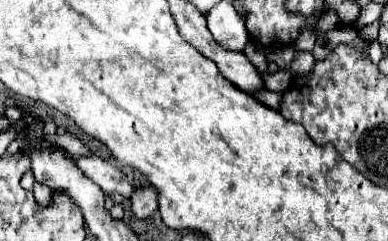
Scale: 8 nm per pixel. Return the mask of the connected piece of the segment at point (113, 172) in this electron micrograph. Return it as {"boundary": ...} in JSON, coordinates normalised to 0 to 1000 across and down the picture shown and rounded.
{"boundary":[[[227,643],[227,651],[201,651],[191,660],[201,701],[237,743],[247,768],[263,776],[263,793],[278,801],[309,801],[320,817],[335,817],[345,776],[335,768],[335,751],[320,734],[320,718],[304,693],[289,693],[284,676],[273,676],[268,660],[247,651],[247,643]]]}

